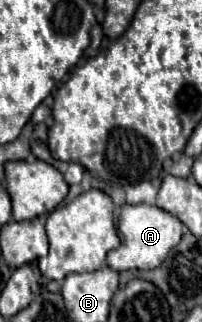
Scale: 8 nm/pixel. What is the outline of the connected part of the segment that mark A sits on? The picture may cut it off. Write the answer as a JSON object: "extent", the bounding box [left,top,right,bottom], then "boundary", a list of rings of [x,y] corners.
{"extent":[107,204,183,270],"boundary":[[[149,204],[119,206],[117,226],[121,232],[121,246],[107,254],[107,264],[113,270],[151,270],[155,266],[161,266],[169,250],[179,244],[183,234],[183,224],[175,216]]]}

